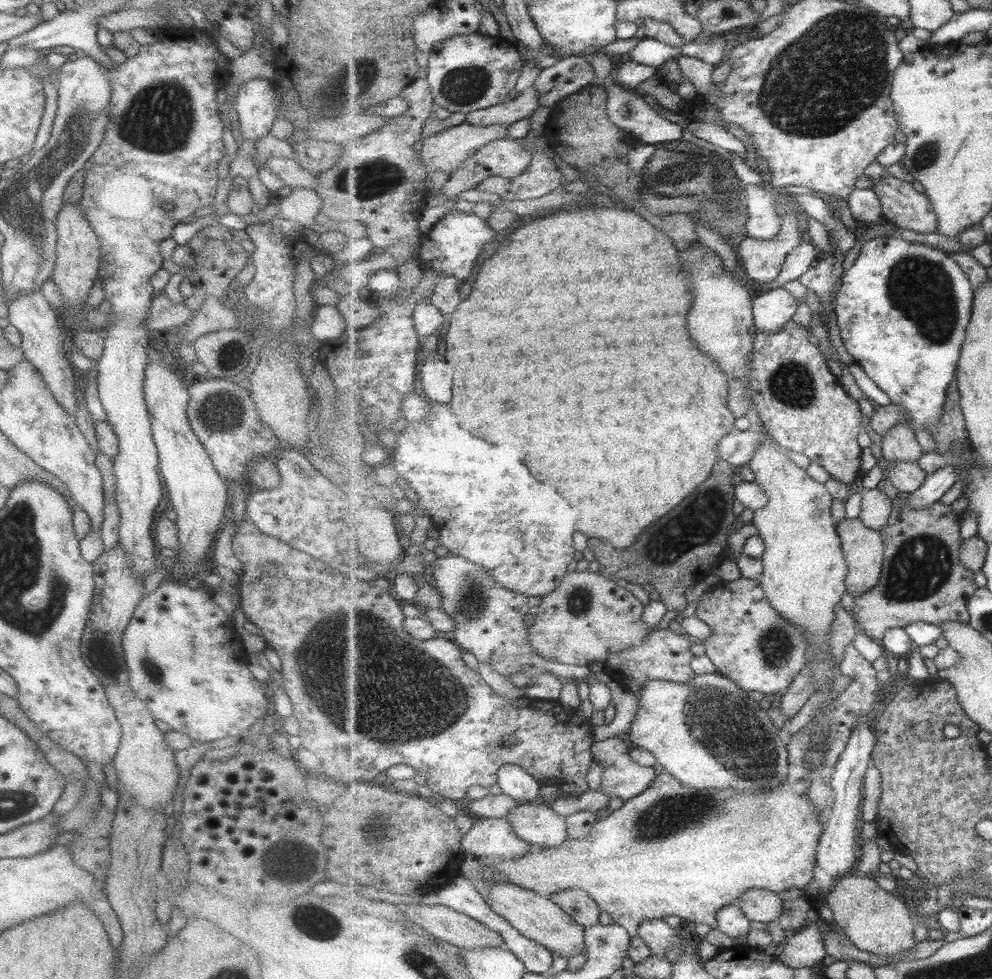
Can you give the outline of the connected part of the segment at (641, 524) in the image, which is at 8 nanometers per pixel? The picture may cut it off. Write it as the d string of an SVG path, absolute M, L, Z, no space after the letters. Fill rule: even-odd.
M620 205L613 208L601 206L595 210L577 210L549 218L539 218L537 222L519 228L509 238L498 241L497 244L501 244L501 254L497 252L483 264L477 278L477 294L473 290L467 302L459 306L459 310L453 314L451 334L447 334L449 346L447 362L453 366L453 398L449 402L451 410L457 416L461 428L471 430L471 434L475 434L477 438L484 438L485 442L490 441L487 444L503 446L509 452L519 452L519 458L527 462L527 466L531 466L535 478L557 486L559 492L565 498L569 498L571 504L581 512L581 518L575 524L575 531L593 538L605 538L619 549L629 548L637 542L639 534L645 528L649 528L657 518L665 516L675 506L679 506L711 476L715 464L720 459L719 443L736 429L737 416L729 410L729 377L711 356L699 350L687 328L687 316L693 308L693 292L687 274L683 272L679 249L668 234L655 230L655 226L647 219ZM641 276L643 278L647 276L649 280L655 282L623 282L623 280L641 280ZM507 400L515 400L517 406L507 410L503 406Z

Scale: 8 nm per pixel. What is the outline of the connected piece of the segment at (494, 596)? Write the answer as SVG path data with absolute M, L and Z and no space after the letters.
M448 553L445 557L437 557L437 560L429 566L429 572L432 582L439 589L441 597L443 597L443 604L441 604L442 610L445 610L450 618L455 620L456 630L454 631L454 642L459 644L463 651L472 653L478 663L489 664L491 669L494 669L499 675L507 679L507 681L513 676L513 673L523 671L529 665L535 665L535 667L547 671L548 674L557 676L562 681L587 681L590 677L589 666L555 663L546 660L543 656L539 656L531 647L528 640L530 634L529 627L525 626L525 622L523 622L525 614L529 612L529 609L532 609L529 607L528 596L500 585L485 566L475 564L469 558Z

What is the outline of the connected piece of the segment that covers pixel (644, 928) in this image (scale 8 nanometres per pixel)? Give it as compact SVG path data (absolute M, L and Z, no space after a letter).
M649 918L641 924L638 936L648 945L651 955L664 957L673 946L680 946L682 941L678 928L671 928L661 918Z

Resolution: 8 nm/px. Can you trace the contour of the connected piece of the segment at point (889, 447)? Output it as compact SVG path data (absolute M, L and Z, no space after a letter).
M903 421L885 433L881 441L883 457L891 463L899 461L918 462L923 456L921 444L917 442L915 426L908 421Z

